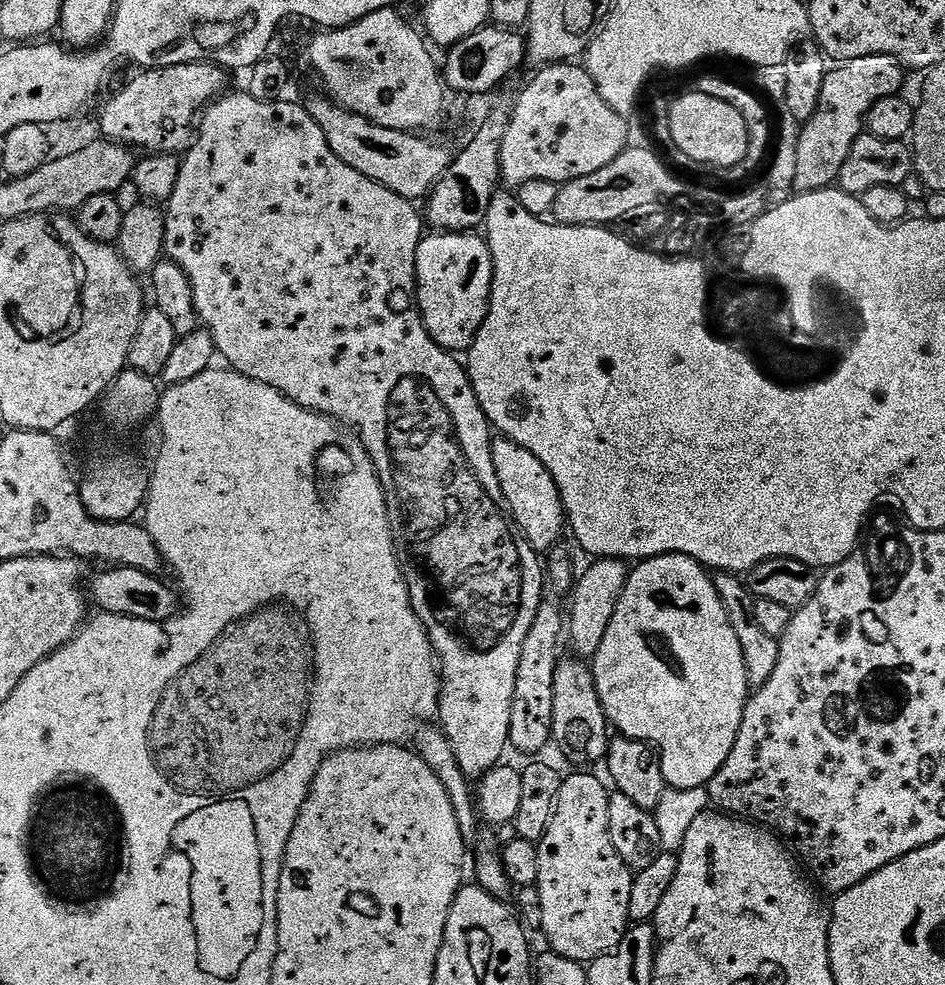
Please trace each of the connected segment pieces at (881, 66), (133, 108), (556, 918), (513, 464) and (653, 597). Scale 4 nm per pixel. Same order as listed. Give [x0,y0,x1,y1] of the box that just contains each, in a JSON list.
[[794,56,906,193],[100,64,229,154],[534,770,634,962],[492,435,566,554],[590,554,750,788]]

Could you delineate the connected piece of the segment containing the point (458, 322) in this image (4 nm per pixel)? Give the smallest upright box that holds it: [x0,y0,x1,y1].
[416,230,492,354]

